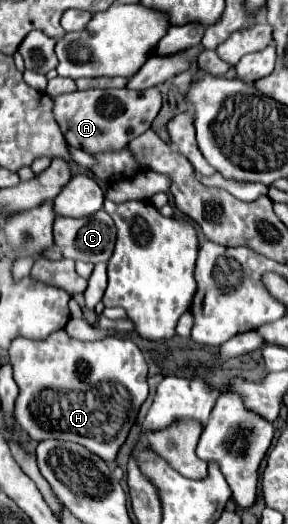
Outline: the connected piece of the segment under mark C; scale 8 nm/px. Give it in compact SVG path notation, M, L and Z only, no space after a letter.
M101 209L91 217L69 219L55 217L53 223L55 245L61 249L65 259L85 261L85 263L101 263L109 261L115 245L115 223Z

